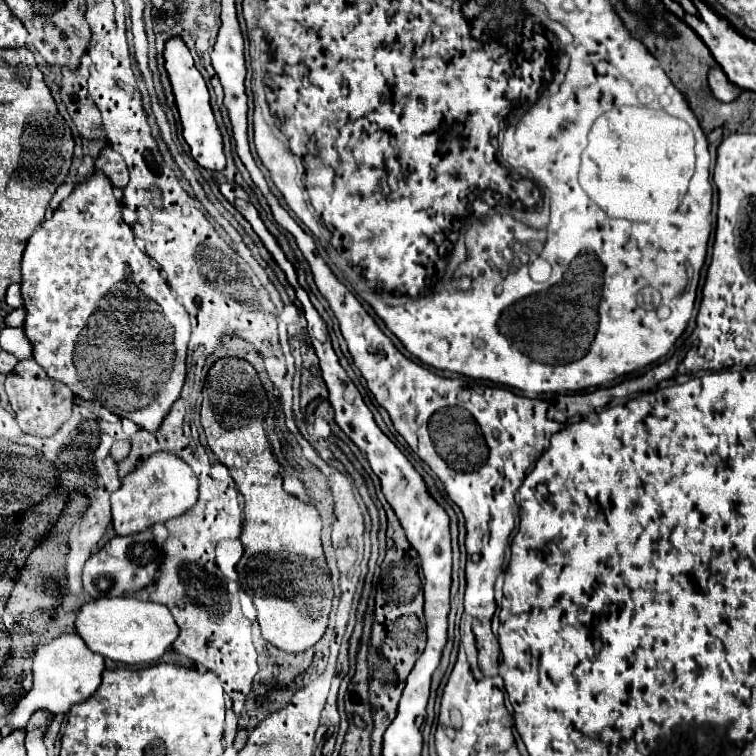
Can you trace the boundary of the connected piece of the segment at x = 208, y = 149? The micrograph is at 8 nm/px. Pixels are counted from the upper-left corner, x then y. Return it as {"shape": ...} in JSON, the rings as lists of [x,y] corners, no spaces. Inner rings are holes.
{"shape":[[[169,39],[165,45],[165,67],[173,85],[175,103],[179,109],[183,137],[191,147],[191,157],[209,171],[223,171],[225,169],[225,153],[223,153],[223,137],[215,123],[211,105],[209,105],[209,91],[201,77],[201,73],[193,65],[193,57],[181,39]]]}

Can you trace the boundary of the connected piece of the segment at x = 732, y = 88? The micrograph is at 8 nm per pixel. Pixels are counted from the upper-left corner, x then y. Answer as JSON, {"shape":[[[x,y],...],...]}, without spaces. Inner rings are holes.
{"shape":[[[719,65],[709,69],[709,89],[711,89],[711,95],[723,103],[735,101],[743,93],[743,89],[739,89],[735,83],[727,79],[727,75]]]}

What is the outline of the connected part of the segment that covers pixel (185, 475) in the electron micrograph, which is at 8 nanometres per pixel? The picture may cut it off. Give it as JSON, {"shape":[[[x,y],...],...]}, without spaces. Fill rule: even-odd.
{"shape":[[[155,453],[137,465],[125,479],[119,491],[111,493],[111,515],[113,515],[113,529],[115,535],[133,535],[153,527],[159,521],[169,521],[185,513],[197,501],[199,483],[195,473],[185,467],[179,457],[171,453]]]}

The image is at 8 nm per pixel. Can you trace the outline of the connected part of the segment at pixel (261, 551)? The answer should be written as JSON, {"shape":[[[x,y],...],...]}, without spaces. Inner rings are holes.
{"shape":[[[223,357],[211,365],[207,373],[207,383],[203,387],[201,425],[207,435],[207,445],[217,455],[217,459],[229,469],[241,495],[245,497],[245,509],[243,509],[245,519],[241,533],[241,543],[245,547],[245,553],[237,563],[239,585],[245,593],[251,595],[257,607],[257,621],[261,625],[263,639],[267,639],[269,643],[273,643],[275,647],[287,653],[301,653],[313,647],[327,629],[333,585],[321,549],[321,539],[319,539],[321,519],[317,509],[285,493],[281,487],[283,485],[283,477],[279,473],[281,465],[273,457],[271,445],[263,431],[263,417],[267,415],[267,409],[269,409],[267,393],[259,381],[257,371],[249,361],[237,357]]]}

